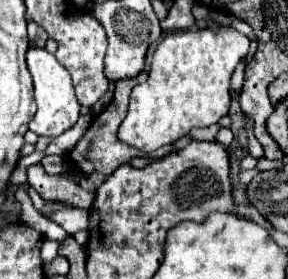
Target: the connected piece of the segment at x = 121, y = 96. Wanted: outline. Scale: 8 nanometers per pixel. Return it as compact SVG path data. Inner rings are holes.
M143 71L133 78L125 78L125 80L117 80L115 82L115 98L113 102L93 120L93 124L89 126L89 130L85 132L85 136L75 144L75 148L69 152L69 160L85 174L91 174L91 172L103 172L103 174L111 174L117 166L129 162L131 158L136 157L149 157L160 159L168 154L176 151L173 145L167 145L157 149L156 151L146 154L133 148L133 146L127 146L123 142L117 140L117 128L119 124L123 122L123 118L127 116L127 109L129 104L129 97L133 86L140 84L147 80L147 72Z

